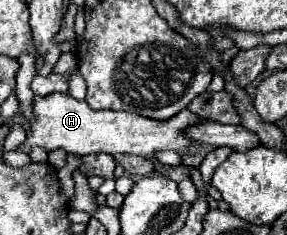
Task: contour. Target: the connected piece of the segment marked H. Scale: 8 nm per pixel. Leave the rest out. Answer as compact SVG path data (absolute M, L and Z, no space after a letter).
M50 93L44 97L34 95L32 113L34 117L26 117L22 109L18 109L18 115L26 119L30 125L26 133L26 141L18 147L18 151L22 153L30 153L34 147L42 147L46 153L54 149L64 149L66 153L76 153L76 155L134 153L142 157L152 157L164 149L176 151L184 145L190 145L190 141L186 141L184 129L188 125L202 121L188 109L166 121L146 119L142 115L134 115L128 111L94 111L86 101L78 101L68 93Z

